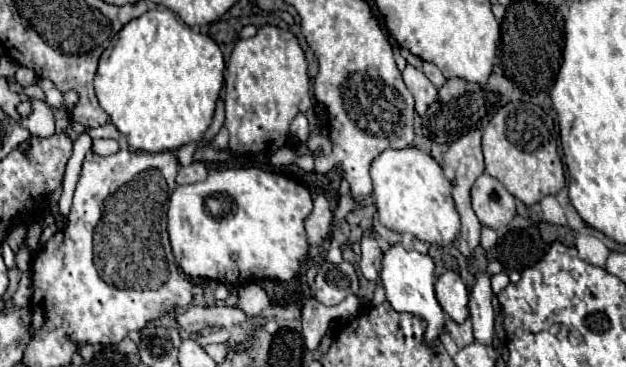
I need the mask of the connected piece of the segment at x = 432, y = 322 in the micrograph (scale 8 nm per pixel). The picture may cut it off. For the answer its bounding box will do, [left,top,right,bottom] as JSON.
[382,245,444,349]

